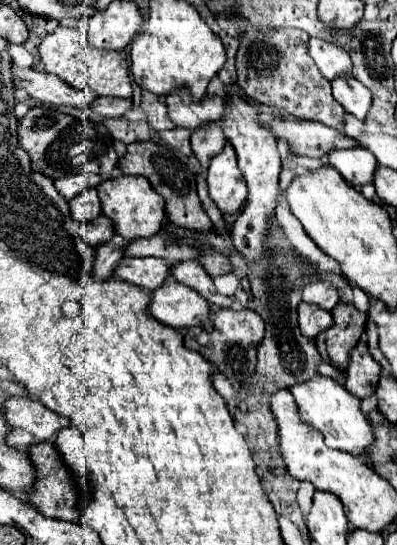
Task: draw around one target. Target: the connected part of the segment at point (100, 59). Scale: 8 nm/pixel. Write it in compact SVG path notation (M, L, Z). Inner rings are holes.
M57 27L55 33L47 35L39 45L39 55L43 69L47 73L57 75L67 85L83 91L85 87L93 89L97 95L109 95L109 97L131 97L131 83L129 83L129 65L125 59L119 57L117 51L105 51L91 47L83 37L79 37L79 31L71 27Z

